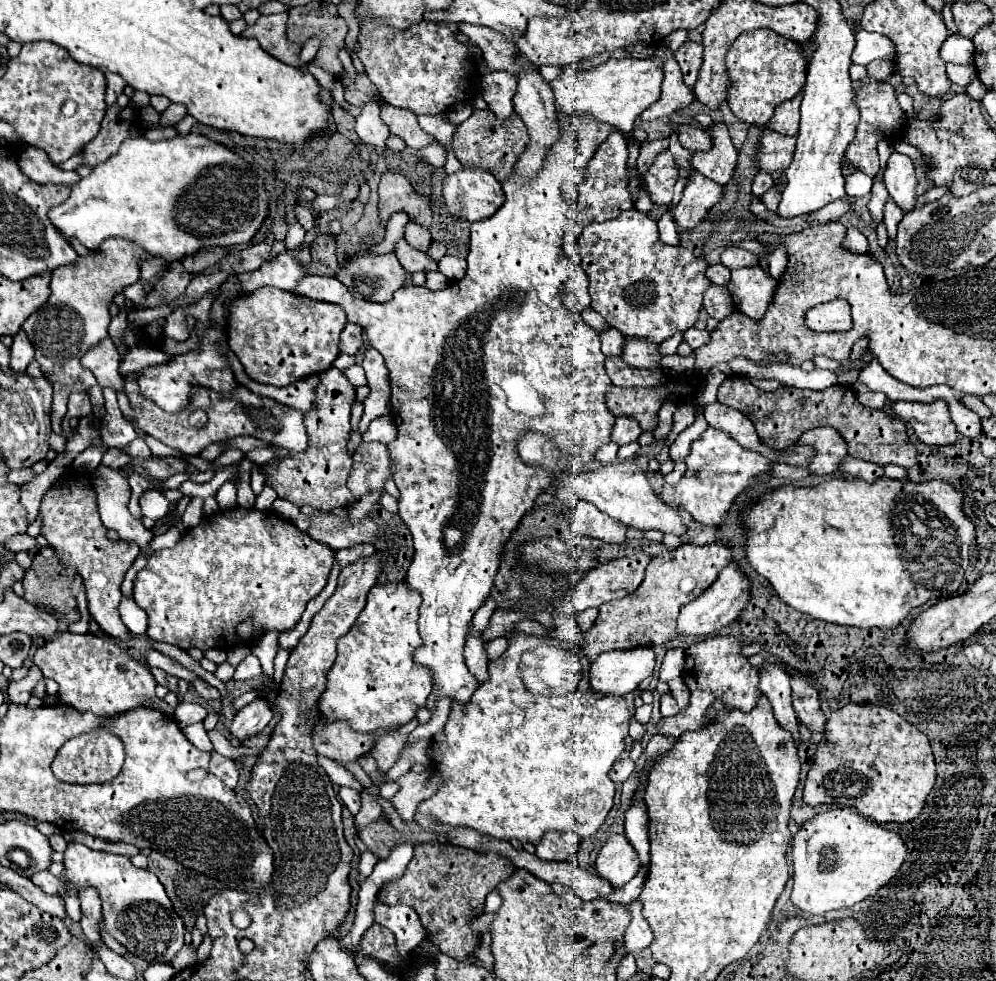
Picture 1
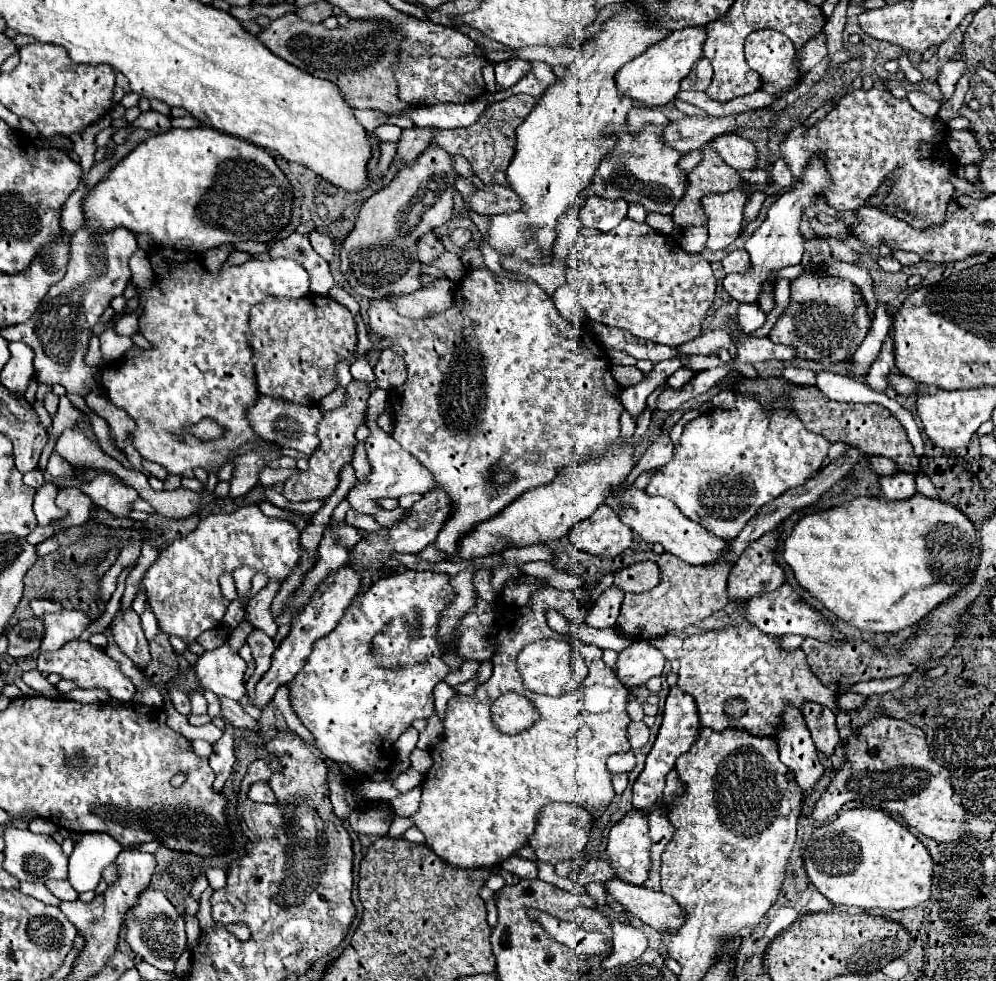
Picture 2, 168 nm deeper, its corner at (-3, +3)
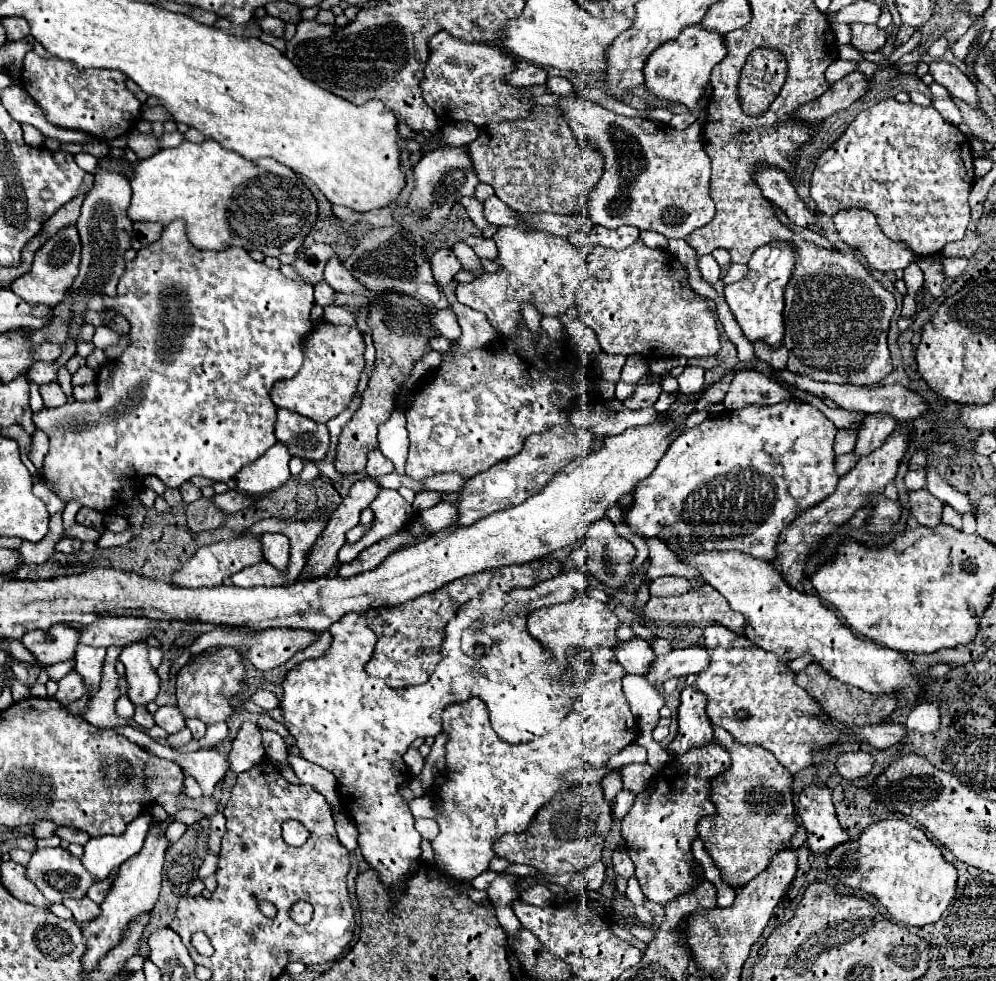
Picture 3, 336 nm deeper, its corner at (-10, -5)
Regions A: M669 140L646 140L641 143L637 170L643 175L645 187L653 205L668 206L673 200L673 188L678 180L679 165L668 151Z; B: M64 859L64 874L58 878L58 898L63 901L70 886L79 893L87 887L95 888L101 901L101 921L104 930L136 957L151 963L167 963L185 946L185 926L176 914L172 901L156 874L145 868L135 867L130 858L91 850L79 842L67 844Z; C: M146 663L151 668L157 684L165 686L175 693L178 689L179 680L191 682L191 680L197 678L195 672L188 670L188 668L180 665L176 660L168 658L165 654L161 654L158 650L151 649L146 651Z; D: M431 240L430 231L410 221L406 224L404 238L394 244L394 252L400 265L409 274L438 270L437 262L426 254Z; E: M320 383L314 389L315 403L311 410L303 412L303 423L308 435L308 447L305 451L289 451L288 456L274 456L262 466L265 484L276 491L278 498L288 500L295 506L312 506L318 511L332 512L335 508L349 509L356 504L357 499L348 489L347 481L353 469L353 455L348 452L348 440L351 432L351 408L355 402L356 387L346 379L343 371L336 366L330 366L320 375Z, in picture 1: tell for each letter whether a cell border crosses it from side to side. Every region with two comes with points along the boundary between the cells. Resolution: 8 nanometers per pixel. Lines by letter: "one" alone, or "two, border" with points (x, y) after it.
A: two, border (666, 150), (662, 150), (653, 159), (648, 167), (648, 171), (643, 175)
B: one
C: two, border (151, 669), (159, 667), (180, 679)
D: two, border (403, 239), (414, 247), (425, 252)
E: one

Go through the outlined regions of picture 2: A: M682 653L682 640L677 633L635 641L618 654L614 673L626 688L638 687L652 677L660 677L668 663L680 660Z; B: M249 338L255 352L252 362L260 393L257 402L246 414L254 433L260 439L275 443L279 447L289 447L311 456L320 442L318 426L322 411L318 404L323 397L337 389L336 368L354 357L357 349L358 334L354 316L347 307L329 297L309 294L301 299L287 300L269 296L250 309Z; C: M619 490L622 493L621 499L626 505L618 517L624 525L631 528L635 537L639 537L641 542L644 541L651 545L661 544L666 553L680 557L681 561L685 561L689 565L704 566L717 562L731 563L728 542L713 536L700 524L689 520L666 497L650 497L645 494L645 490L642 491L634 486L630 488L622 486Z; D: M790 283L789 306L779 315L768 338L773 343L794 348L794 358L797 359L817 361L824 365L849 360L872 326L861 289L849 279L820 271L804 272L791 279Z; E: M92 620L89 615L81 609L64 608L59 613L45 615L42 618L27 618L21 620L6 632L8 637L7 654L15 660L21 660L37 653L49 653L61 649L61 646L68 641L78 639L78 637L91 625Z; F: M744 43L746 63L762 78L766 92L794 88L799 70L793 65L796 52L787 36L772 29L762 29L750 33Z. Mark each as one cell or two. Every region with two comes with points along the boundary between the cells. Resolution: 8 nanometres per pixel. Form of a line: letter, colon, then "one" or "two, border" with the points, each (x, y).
A: two, border (647, 641), (657, 648), (668, 662)
B: two, border (260, 394), (298, 404), (317, 405)
C: one
D: one
E: two, border (42, 618), (41, 623), (44, 634), (41, 637), (39, 652)
F: one

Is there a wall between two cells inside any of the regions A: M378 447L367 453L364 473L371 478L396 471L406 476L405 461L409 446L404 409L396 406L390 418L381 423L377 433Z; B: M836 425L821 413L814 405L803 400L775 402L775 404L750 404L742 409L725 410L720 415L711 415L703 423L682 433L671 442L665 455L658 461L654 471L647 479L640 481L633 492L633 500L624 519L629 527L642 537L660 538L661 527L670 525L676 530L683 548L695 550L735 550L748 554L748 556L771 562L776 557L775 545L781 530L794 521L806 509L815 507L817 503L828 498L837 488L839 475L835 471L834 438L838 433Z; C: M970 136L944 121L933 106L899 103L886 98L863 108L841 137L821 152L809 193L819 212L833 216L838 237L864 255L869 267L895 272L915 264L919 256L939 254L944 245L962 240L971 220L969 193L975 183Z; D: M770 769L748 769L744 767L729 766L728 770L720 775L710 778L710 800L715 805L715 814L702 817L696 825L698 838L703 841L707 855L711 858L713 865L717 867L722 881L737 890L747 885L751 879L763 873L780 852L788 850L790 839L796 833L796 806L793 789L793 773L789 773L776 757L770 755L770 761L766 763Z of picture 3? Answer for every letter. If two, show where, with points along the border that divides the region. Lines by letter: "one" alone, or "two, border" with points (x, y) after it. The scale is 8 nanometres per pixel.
A: two, border (376, 448), (391, 462), (395, 470)
B: one
C: two, border (833, 216), (852, 207), (864, 208), (886, 236), (894, 240), (903, 240), (919, 255)
D: one

